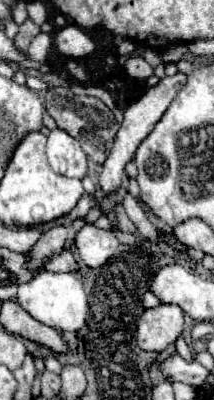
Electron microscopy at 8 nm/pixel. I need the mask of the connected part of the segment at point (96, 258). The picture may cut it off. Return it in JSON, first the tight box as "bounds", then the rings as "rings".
{"bounds":[73,224,119,268],"rings":[[[87,224],[77,232],[73,244],[77,246],[79,256],[87,266],[99,268],[115,254],[119,240],[111,230],[101,230],[93,224]]]}

